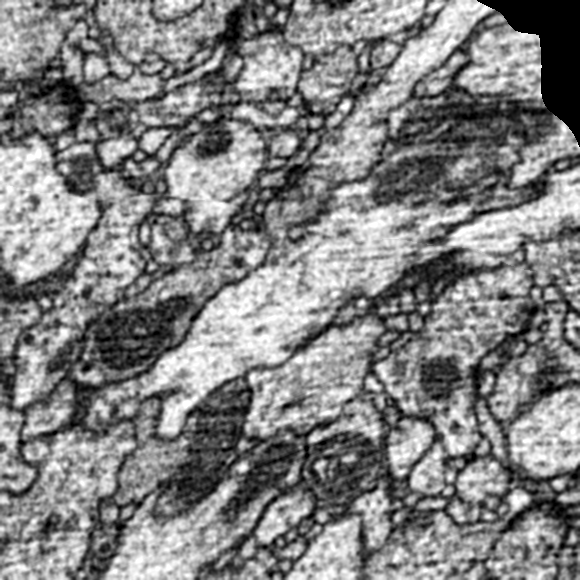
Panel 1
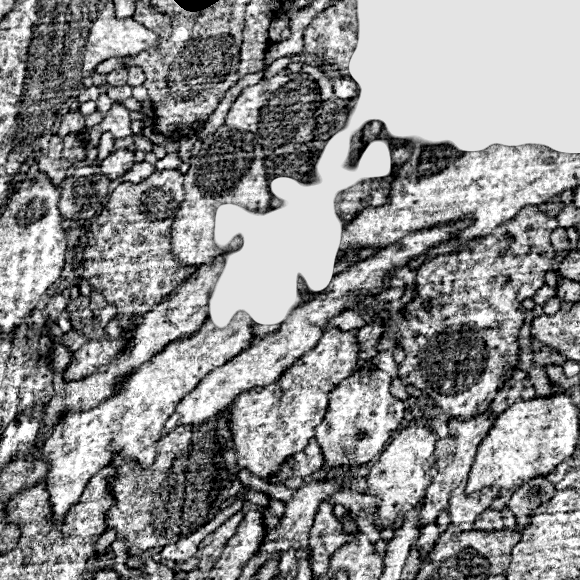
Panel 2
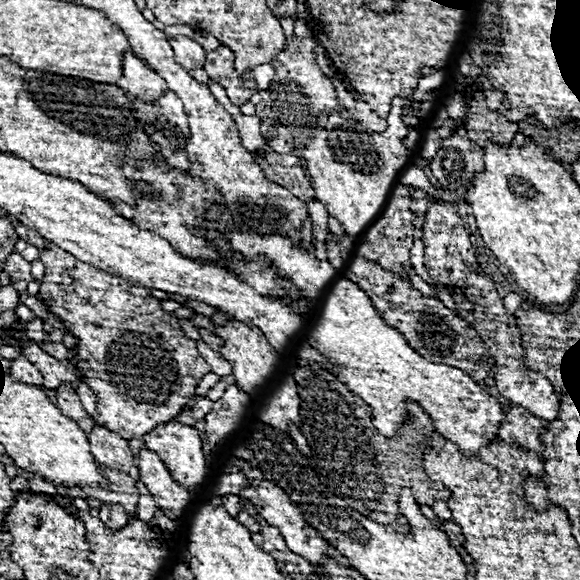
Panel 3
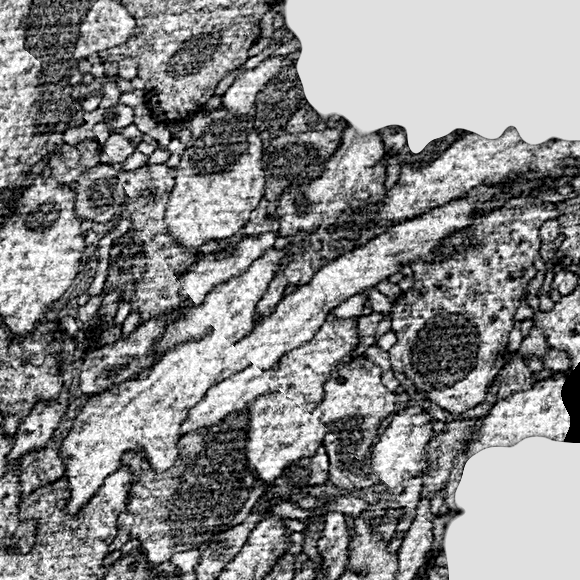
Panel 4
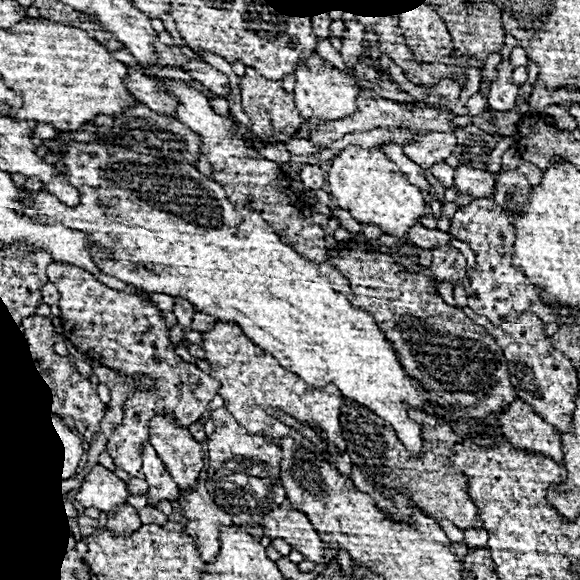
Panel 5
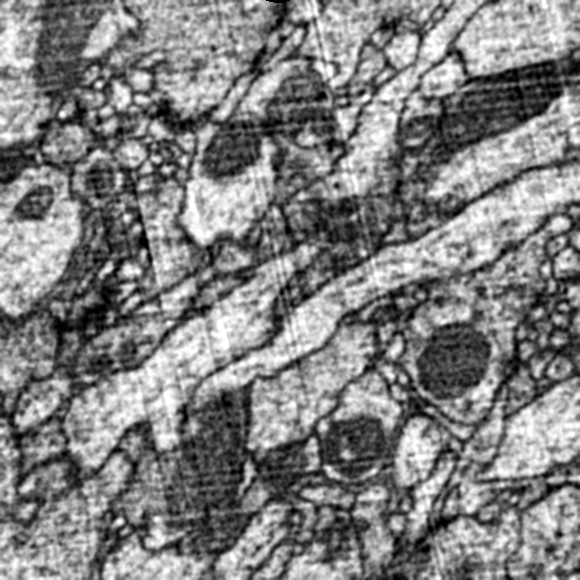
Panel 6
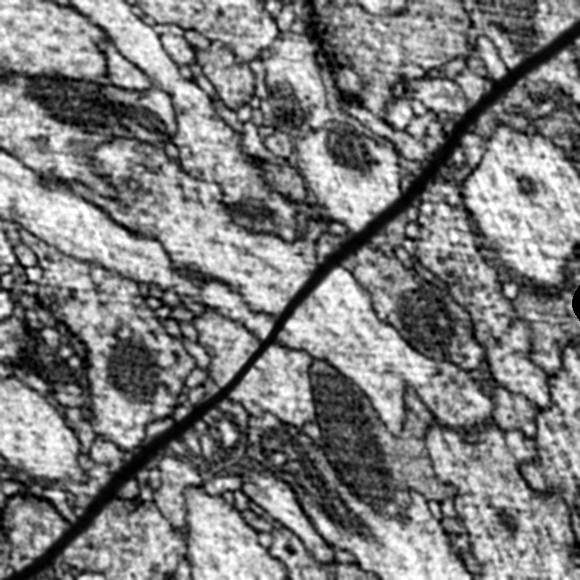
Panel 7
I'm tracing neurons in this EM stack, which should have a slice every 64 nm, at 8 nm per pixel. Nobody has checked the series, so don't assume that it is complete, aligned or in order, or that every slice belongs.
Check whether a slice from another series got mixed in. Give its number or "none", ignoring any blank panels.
none

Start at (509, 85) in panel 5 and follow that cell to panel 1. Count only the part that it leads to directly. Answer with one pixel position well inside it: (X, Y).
(96, 67)

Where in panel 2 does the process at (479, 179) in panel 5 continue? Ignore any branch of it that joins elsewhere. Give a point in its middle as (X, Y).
(123, 161)

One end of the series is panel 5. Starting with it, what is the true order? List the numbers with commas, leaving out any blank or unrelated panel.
5, 1, 7, 3, 6, 4, 2

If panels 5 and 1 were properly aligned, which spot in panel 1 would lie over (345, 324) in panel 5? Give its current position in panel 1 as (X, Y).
(247, 300)

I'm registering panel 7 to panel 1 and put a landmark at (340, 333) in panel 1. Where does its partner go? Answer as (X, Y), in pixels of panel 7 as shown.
(233, 327)

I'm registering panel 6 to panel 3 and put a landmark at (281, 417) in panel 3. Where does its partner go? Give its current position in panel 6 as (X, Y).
(270, 431)

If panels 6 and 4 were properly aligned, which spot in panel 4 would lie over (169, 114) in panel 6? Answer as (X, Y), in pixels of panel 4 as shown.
(160, 104)

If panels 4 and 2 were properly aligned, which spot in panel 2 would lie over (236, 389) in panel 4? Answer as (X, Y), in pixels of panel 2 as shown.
(227, 379)

